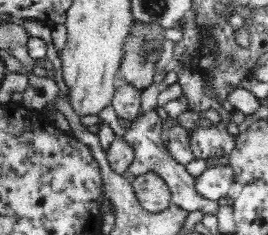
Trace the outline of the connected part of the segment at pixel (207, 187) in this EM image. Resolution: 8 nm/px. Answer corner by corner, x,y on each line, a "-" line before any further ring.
231,165
208,166
201,175
195,178
196,192
199,192
203,198
218,201
228,196
233,182
235,177
233,177

